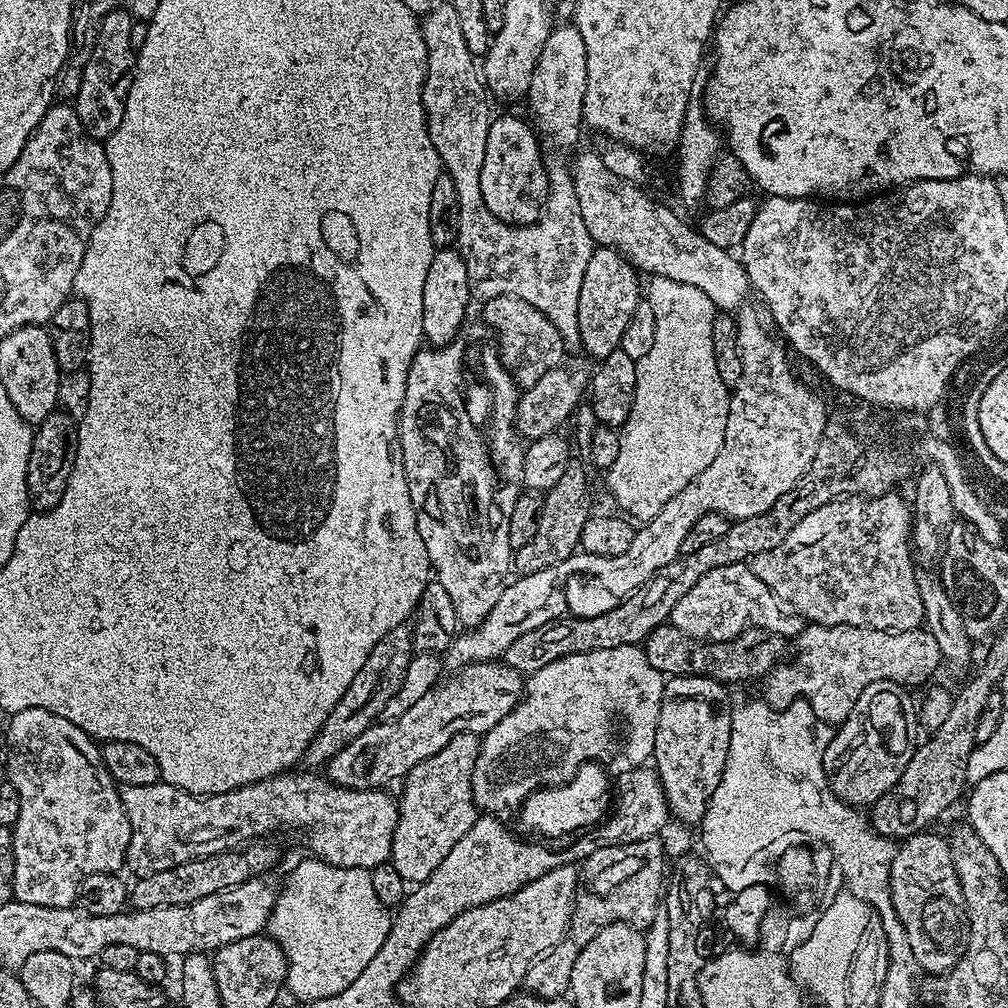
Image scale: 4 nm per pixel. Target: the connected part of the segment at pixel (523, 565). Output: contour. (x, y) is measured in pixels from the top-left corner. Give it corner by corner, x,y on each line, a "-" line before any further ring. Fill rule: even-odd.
570,459
566,470
560,475
553,488
543,493
544,509
542,522
538,522
538,530
534,538
526,542
526,546
515,549
514,568
520,576
538,574
547,568
556,568
566,558
576,555
580,548
582,526
593,516
592,484
588,481
589,469
580,460

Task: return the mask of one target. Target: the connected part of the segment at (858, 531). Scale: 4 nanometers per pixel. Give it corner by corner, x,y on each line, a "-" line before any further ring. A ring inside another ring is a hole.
885,494
882,496
845,496
839,500
832,500
826,506
818,506
818,510
814,510
814,514
806,514
806,518
802,518
802,522
798,522
798,526
794,526
794,530
790,530
790,534
786,534
786,538
782,538
782,542
778,546
774,546
774,550
765,550
764,553
752,557
750,566
754,570
754,574
758,574
758,578
762,578
762,582
766,582
769,590
775,594
777,600
781,604
787,606
795,615
803,616
805,621
813,624
825,624
826,626
858,626
859,628
873,628
874,630
882,630
883,632
909,632
911,628
918,628
924,622
924,607
922,606
922,598
918,594
918,582
916,581
917,565
912,565
914,561
914,545
912,543
912,512
909,503
900,496
892,496
893,494

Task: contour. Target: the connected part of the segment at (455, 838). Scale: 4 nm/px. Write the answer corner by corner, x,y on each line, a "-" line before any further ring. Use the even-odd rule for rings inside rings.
475,732
454,734
454,738
450,738
450,742
442,746
442,750
438,750
438,754
418,762
418,766
414,766
414,770
410,770
404,777
402,781
404,793
399,793
398,796
400,817
398,826
394,826
390,862
394,870
398,870
398,874
404,879
405,885
415,886
430,878
430,874
434,874
434,870
442,866
442,858
446,858
446,854
450,854
454,846
458,846
466,830
470,830
470,826
474,826
474,822
478,819
478,809
476,803
472,801
472,775
474,764
478,762
480,741
481,737

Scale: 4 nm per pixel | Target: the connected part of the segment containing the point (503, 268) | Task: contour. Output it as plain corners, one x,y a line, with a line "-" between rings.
575,26
568,28
553,27
546,38
546,46
542,46
542,54
538,54
538,66
534,66
532,85
528,88
526,103
532,111
531,123
542,141
544,169
548,171
548,200
544,211
536,219
535,224
513,226
503,224
500,219
484,220
484,216
472,216
464,228
458,228
455,247
462,262
466,262
466,278
477,301
483,302
499,296
522,298
534,306
554,324
554,330
562,334
565,353
581,351
578,334
578,294
582,290
582,278
586,275
586,265
590,263
594,245
590,238
590,230
586,230
586,221
582,218
582,210
578,207
578,196
574,194
572,181
572,165
574,151
572,147
580,140
580,128
584,124
584,99
586,98
586,46

